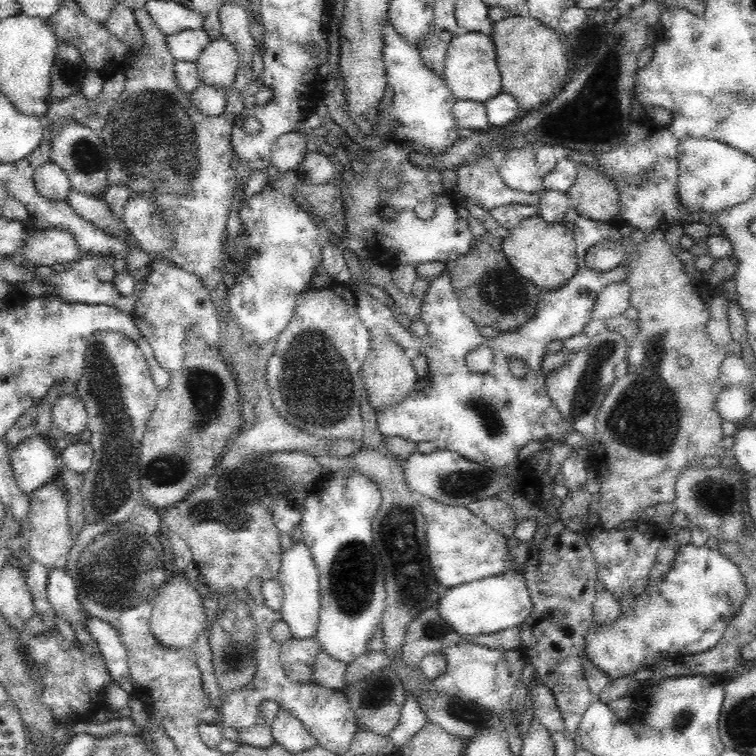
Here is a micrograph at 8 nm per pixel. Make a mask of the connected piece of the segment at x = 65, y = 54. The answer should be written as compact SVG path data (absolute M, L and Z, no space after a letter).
M58 44L56 58L51 70L51 93L53 100L64 99L81 92L82 80L89 67L73 44Z

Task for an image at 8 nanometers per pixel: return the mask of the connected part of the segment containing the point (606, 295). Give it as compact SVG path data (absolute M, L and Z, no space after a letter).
M627 281L605 286L596 298L592 319L606 321L608 318L623 315L630 308L630 292L632 288Z

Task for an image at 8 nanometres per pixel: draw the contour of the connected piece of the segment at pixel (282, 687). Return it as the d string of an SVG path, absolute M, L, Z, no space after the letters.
M247 591L242 597L246 600L250 615L254 619L254 651L256 651L256 674L254 678L242 686L234 688L230 692L221 694L220 701L217 702L219 712L222 714L222 726L232 727L240 731L250 729L256 725L260 709L264 701L274 701L283 709L298 718L302 725L314 736L318 746L322 746L326 751L342 755L349 752L352 738L359 730L356 716L350 707L350 701L343 690L332 690L324 688L314 682L298 683L290 680L286 671L280 665L279 654L281 643L274 641L270 635L270 628L274 622L281 620L279 611L274 611L264 604L261 595L250 596Z

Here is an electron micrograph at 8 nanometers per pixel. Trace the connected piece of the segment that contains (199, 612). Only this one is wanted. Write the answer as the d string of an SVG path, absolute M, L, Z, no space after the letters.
M178 570L174 576L167 578L153 600L153 611L149 618L149 627L155 639L168 647L191 646L208 622L205 619L202 599L183 571Z

